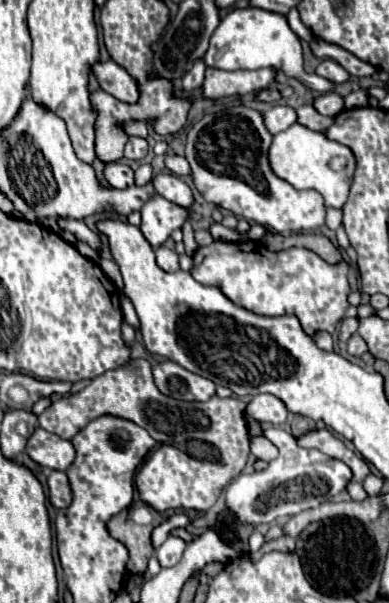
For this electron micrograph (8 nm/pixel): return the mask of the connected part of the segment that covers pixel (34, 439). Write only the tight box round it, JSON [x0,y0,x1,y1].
[25,427,75,471]

